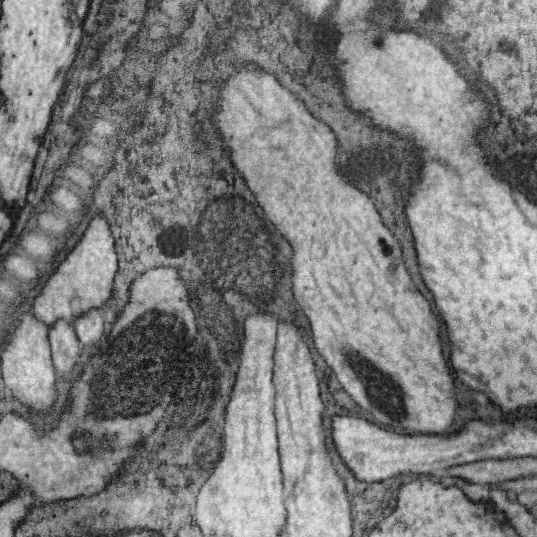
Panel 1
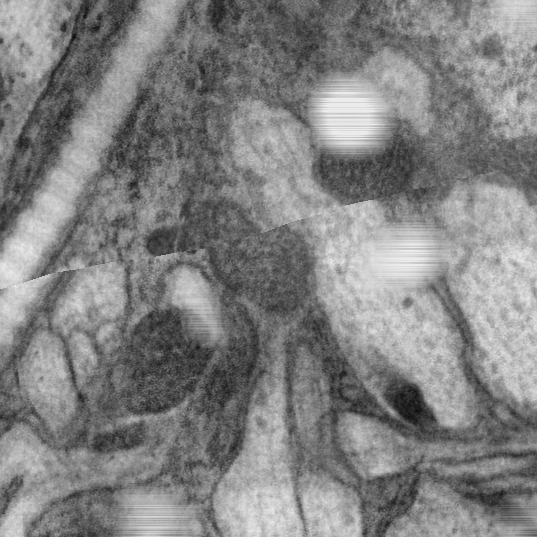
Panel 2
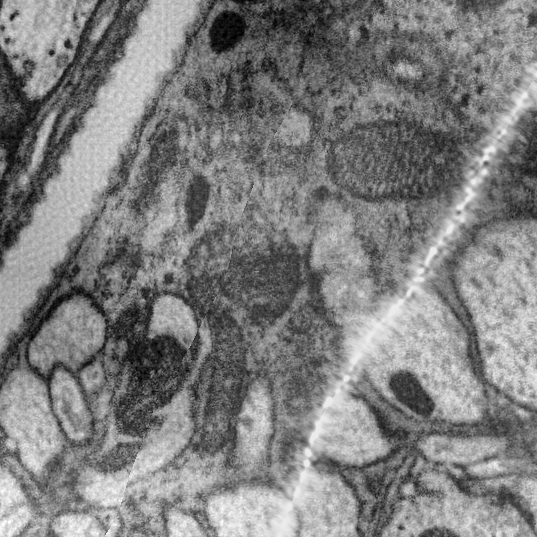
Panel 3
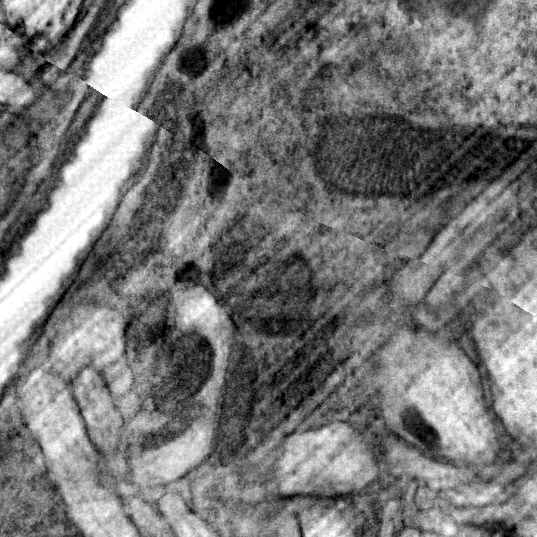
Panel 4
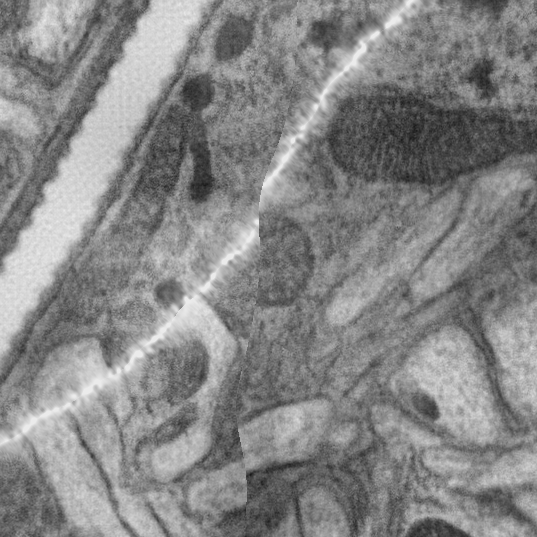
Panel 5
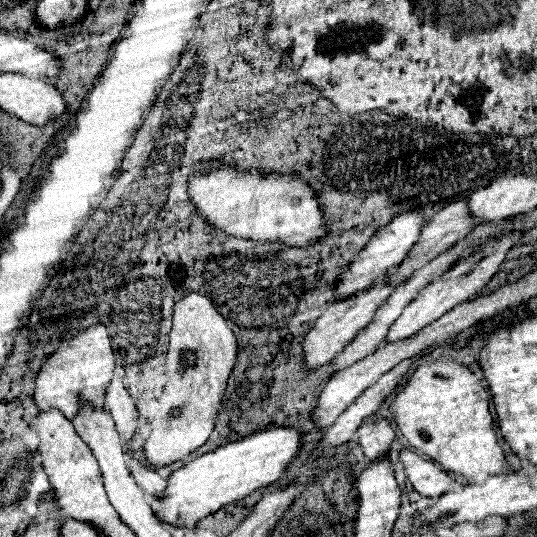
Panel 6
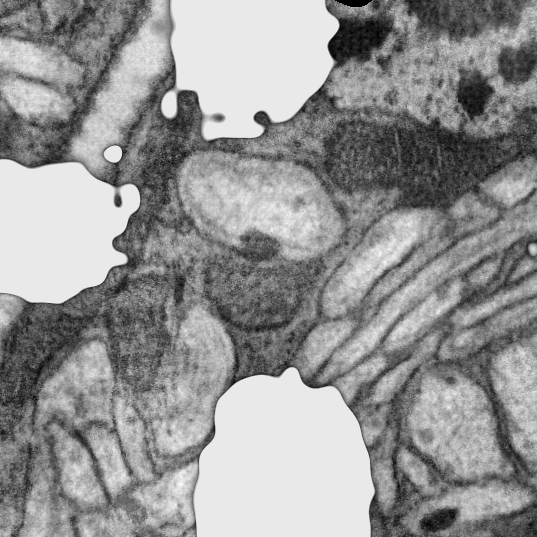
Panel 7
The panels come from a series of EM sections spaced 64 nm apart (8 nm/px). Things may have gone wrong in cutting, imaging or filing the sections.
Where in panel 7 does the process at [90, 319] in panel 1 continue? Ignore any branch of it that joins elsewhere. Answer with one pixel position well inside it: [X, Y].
[130, 428]

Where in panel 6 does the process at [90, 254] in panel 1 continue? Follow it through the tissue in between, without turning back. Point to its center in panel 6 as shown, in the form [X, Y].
[76, 376]

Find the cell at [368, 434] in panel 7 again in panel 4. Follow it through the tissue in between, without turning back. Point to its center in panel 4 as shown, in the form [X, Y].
[403, 461]

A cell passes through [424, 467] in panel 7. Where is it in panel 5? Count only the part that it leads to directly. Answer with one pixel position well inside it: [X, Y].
[445, 461]

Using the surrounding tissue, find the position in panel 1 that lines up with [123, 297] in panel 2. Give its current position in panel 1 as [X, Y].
[109, 301]

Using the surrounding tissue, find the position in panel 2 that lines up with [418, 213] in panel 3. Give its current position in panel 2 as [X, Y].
[432, 212]

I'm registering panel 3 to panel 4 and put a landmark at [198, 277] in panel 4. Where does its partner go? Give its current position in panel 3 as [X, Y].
[177, 289]

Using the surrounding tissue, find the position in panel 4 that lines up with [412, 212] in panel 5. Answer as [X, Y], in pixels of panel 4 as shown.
[392, 228]

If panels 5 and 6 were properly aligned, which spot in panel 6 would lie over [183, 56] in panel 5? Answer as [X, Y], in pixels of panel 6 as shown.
[191, 32]

